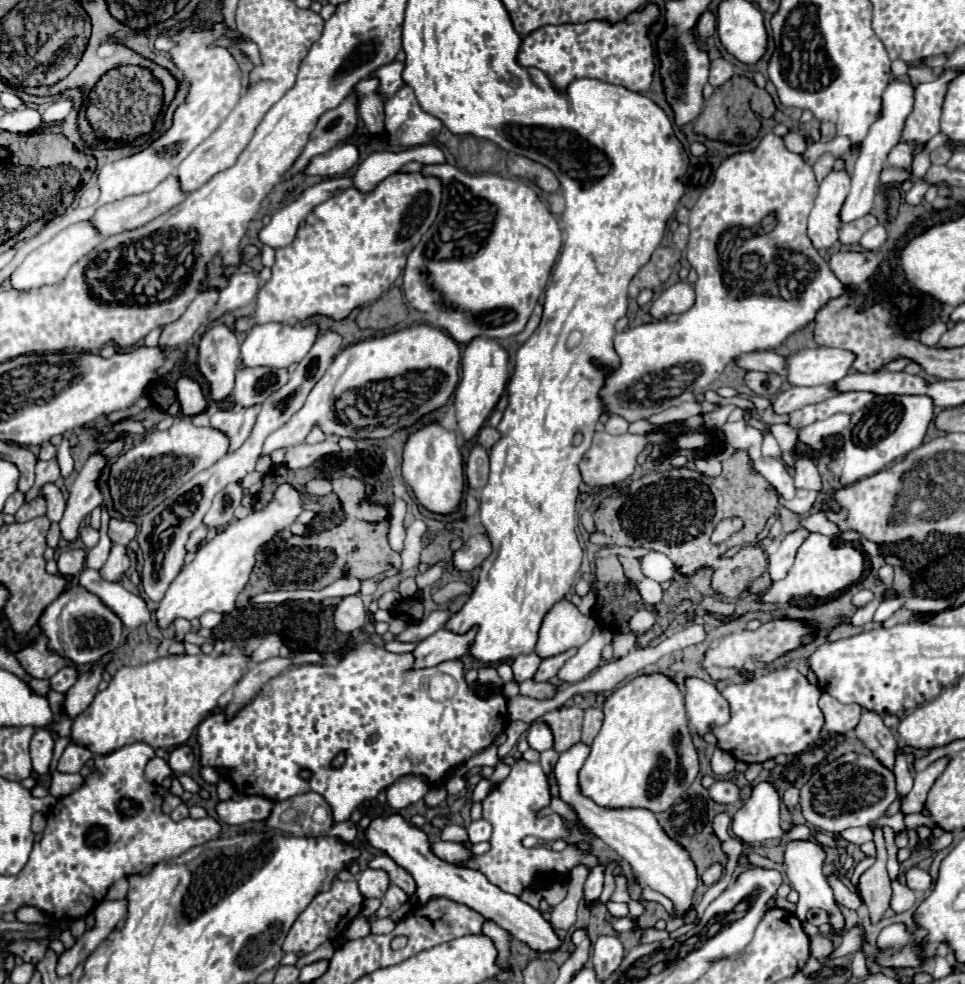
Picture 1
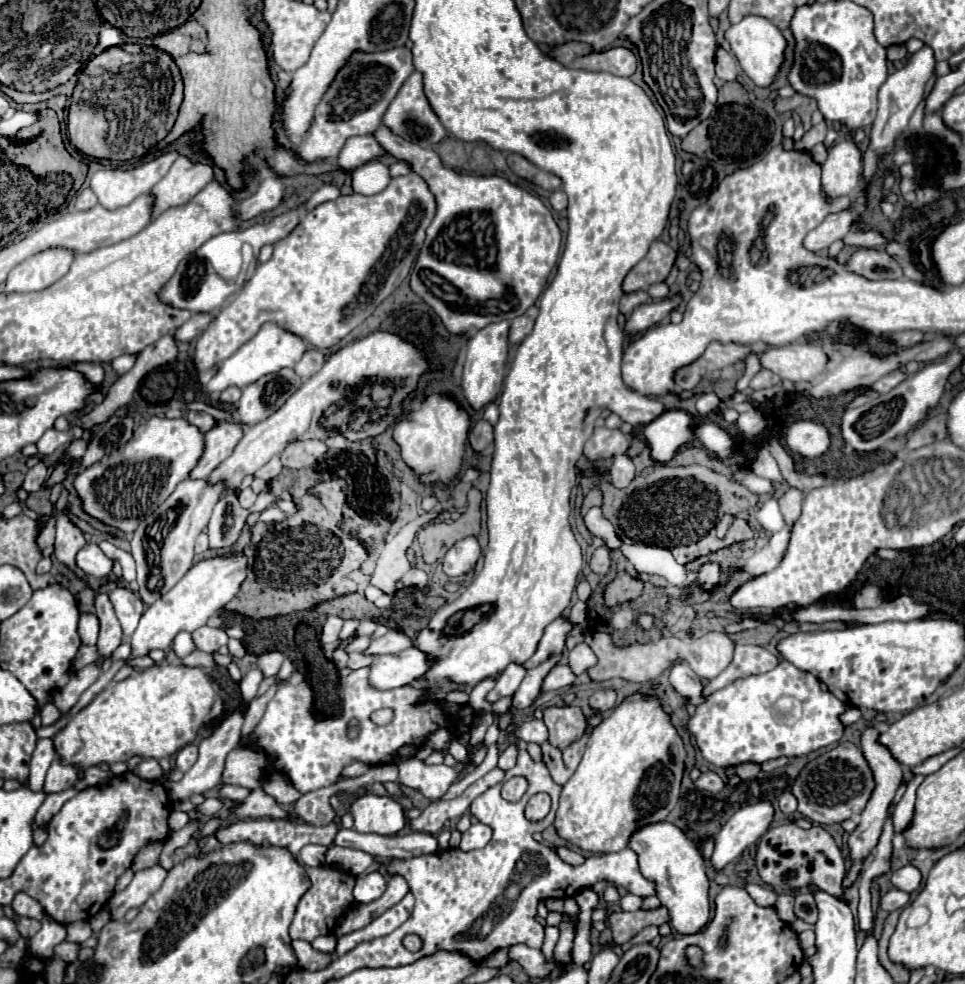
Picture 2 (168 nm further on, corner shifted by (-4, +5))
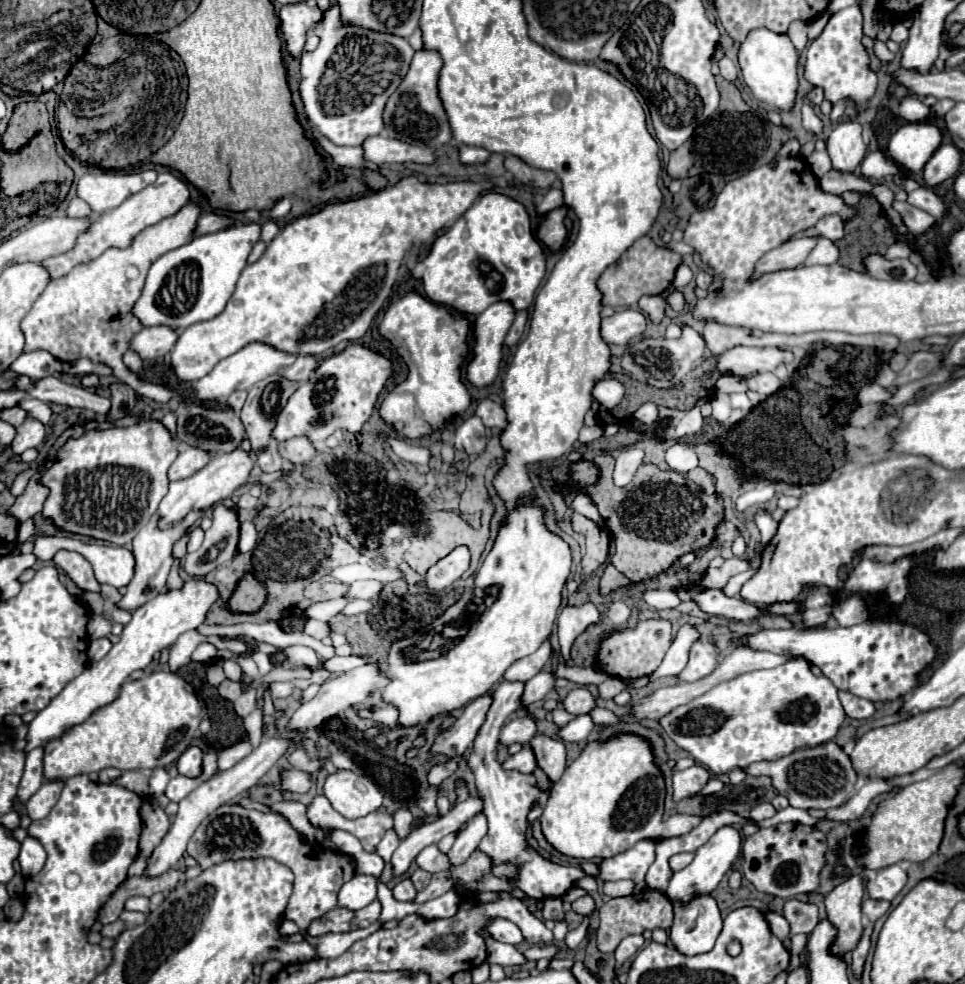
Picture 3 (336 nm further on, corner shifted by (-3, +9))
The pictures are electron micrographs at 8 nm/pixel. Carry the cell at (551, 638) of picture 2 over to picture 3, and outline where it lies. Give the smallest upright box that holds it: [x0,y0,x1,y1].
[505,638,551,682]

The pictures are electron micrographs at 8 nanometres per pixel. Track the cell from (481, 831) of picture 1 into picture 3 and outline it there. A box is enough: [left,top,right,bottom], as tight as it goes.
[447,814,487,866]

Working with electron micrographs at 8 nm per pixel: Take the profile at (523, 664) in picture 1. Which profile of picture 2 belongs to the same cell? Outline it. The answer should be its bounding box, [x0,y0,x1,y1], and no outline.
[486,664,526,704]

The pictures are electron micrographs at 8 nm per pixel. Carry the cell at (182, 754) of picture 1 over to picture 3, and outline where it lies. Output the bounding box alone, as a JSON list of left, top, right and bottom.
[177,746,203,776]

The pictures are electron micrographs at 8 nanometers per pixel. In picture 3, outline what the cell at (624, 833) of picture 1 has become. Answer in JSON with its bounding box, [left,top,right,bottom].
[669,894,721,954]

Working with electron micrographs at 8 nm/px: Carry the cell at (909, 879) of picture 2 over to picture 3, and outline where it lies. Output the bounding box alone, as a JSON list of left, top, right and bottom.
[867,866,907,900]

